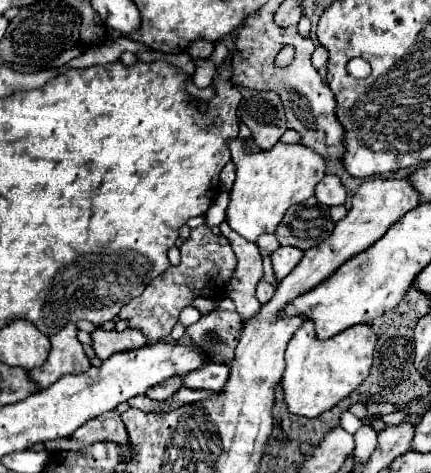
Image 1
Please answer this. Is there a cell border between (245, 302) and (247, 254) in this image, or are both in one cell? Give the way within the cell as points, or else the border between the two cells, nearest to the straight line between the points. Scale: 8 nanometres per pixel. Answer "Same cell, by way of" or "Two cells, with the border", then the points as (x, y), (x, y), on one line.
Same cell, by way of (247, 278)

